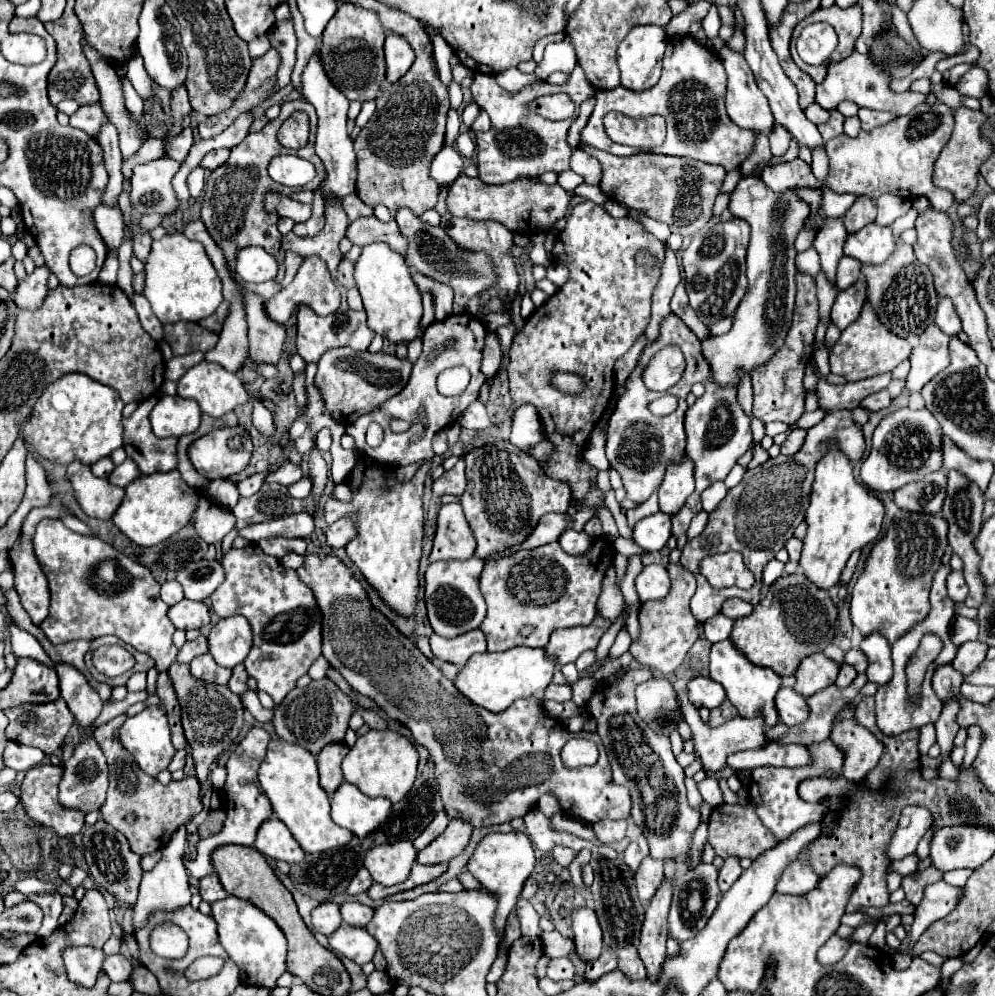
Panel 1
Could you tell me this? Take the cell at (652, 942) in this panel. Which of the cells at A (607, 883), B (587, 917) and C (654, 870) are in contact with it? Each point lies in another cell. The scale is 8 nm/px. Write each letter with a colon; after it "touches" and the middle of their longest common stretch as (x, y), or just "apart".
A: touches (639, 942)
B: apart
C: touches (654, 893)

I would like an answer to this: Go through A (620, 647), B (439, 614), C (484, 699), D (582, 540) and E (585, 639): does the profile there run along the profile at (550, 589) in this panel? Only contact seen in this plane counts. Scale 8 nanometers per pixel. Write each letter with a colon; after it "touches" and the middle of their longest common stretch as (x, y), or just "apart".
A: apart
B: touches (482, 596)
C: touches (515, 646)
D: touches (575, 554)
E: touches (569, 626)

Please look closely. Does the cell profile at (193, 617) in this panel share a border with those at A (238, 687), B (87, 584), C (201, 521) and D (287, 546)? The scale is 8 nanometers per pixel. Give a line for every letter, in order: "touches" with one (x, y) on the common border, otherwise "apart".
A: apart
B: touches (170, 618)
C: apart
D: apart

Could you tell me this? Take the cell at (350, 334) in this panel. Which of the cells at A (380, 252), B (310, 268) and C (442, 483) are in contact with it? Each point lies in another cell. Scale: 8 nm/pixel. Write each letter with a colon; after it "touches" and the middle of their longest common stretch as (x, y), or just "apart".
A: touches (367, 324)
B: touches (319, 314)
C: apart

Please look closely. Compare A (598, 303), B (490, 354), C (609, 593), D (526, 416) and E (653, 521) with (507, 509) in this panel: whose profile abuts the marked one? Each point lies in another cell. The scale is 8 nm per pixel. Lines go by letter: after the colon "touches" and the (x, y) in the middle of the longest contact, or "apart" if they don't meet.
A: touches (557, 479)
B: apart
C: apart
D: touches (517, 446)
E: apart

